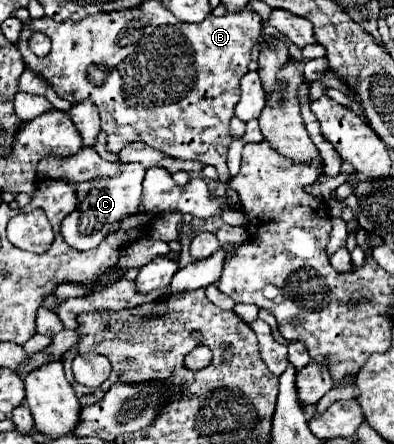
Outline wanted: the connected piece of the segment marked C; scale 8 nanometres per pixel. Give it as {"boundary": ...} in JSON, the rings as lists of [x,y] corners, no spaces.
{"boundary":[[[128,164],[120,176],[114,178],[98,178],[90,182],[78,184],[78,204],[76,210],[70,212],[62,220],[62,238],[74,250],[92,250],[104,238],[114,234],[120,228],[124,218],[136,214],[142,202],[142,180],[144,180],[144,166],[142,164]]]}

